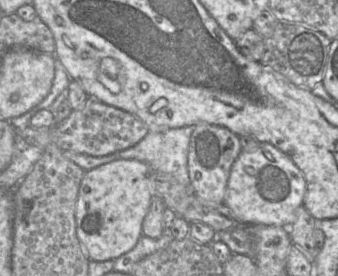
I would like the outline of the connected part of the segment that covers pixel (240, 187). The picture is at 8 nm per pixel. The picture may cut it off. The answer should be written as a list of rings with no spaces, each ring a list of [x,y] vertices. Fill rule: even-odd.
[[[259,142],[252,151],[242,150],[233,163],[227,182],[223,204],[227,206],[241,225],[283,227],[286,232],[296,219],[296,210],[303,206],[306,180],[291,158],[269,143]]]

